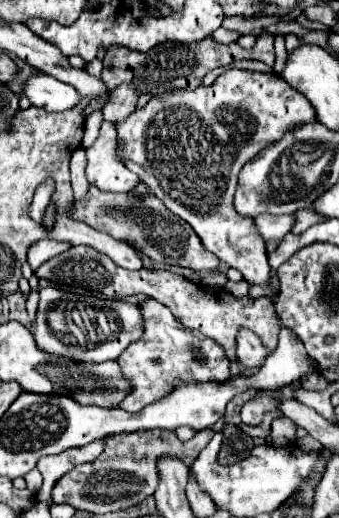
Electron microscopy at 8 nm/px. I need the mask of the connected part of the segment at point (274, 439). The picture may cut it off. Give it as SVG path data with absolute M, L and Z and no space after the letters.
M275 419L271 425L271 435L267 437L267 443L271 445L289 445L295 441L295 425L287 419Z

